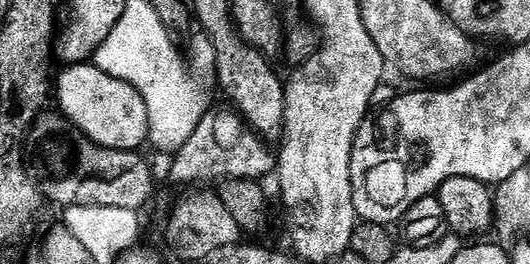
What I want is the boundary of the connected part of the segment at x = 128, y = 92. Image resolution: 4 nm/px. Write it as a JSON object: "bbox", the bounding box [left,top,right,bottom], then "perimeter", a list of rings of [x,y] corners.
{"bbox":[55,62,149,151],"perimeter":[[[77,62],[69,67],[73,66],[55,80],[55,100],[57,96],[63,115],[100,148],[138,151],[149,138],[149,115],[139,90],[119,78],[111,78],[111,74],[103,74],[92,62]]]}

